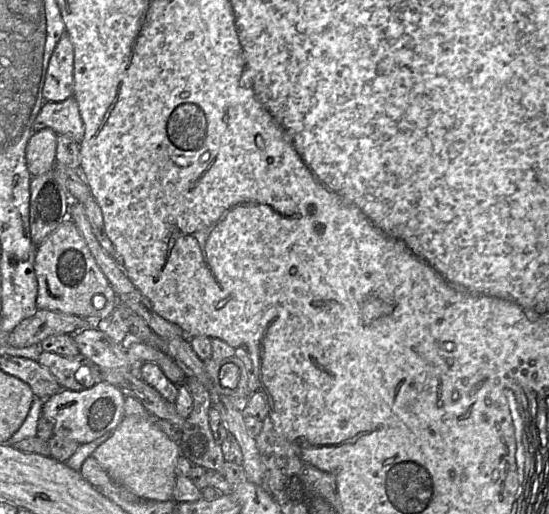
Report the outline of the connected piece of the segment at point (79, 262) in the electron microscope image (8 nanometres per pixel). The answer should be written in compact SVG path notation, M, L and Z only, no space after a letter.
M70 218L60 225L37 247L34 271L38 282L36 307L85 318L89 327L96 327L98 322L118 307L118 297L109 281L101 271L91 254L82 234Z

